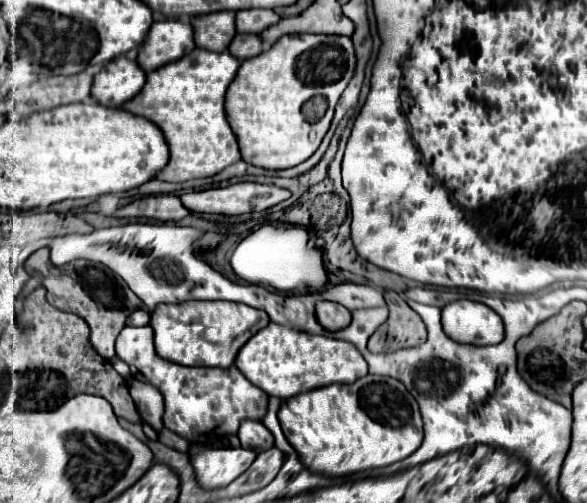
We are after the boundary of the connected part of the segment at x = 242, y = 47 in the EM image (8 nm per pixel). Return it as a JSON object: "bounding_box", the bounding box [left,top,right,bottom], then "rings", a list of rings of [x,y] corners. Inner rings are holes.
{"bounding_box":[230,35,262,59],"rings":[[[236,35],[230,41],[230,55],[238,55],[238,59],[250,59],[262,53],[262,41],[258,35]]]}

